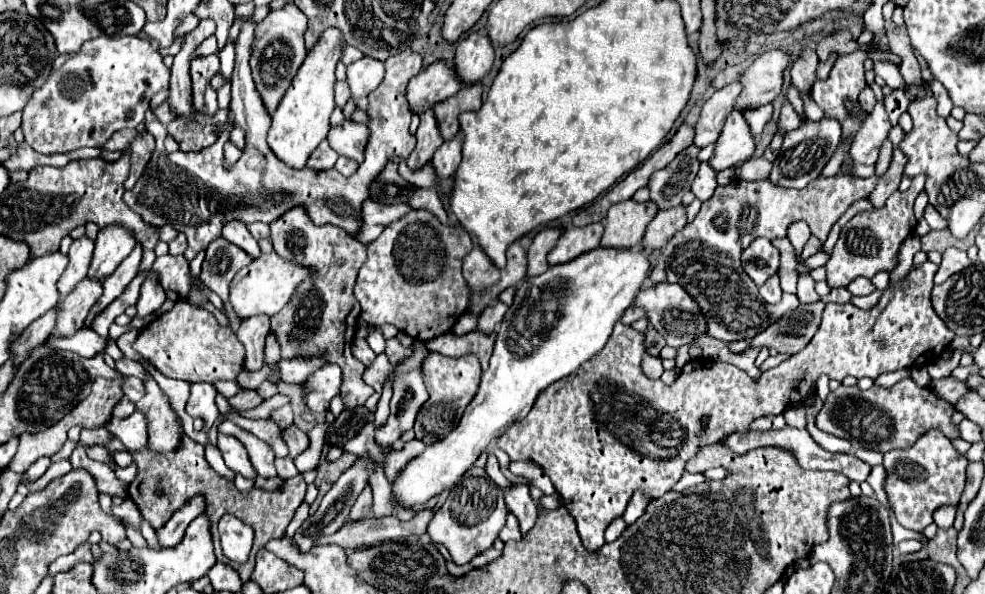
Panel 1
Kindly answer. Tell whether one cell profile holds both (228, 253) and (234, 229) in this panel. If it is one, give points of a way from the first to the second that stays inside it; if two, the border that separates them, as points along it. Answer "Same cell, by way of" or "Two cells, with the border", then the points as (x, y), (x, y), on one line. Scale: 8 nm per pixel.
Two cells, with the border (222, 236), (227, 241), (229, 241), (229, 243), (233, 243), (233, 245), (237, 245), (237, 247), (244, 249), (254, 260)

